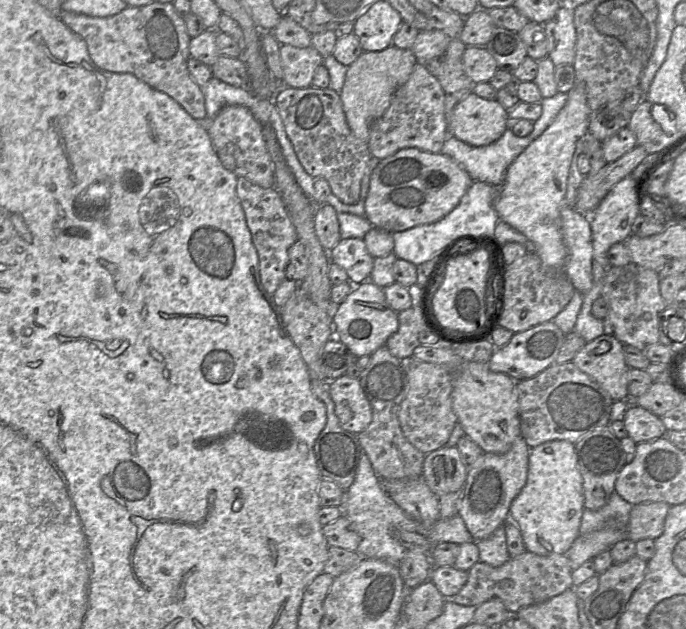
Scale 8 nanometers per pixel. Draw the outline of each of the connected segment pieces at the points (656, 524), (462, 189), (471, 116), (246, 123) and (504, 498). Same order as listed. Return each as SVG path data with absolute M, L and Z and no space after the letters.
M645 502L632 507L628 524L628 539L637 542L655 540L664 531L670 505L665 502Z
M405 148L377 162L370 175L365 217L373 227L391 233L435 223L448 215L473 183L469 174L442 153Z
M470 92L455 107L449 135L474 147L498 140L510 127L508 111L495 100L486 100Z
M225 106L206 122L207 133L222 165L237 177L243 177L265 189L275 188L273 162L267 150L263 125L243 106Z
M520 435L504 454L482 452L468 469L458 514L464 521L473 541L488 538L499 526L509 520L512 501L527 481L530 447Z

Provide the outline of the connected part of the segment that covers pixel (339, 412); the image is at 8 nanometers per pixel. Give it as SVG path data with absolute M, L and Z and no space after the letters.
M341 376L328 385L334 411L343 429L358 435L372 421L372 408L359 379Z

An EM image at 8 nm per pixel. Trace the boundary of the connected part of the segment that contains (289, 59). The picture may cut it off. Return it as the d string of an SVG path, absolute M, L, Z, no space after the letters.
M287 44L280 46L283 69L281 86L307 88L312 86L316 68L323 63L322 55L312 46L298 48Z

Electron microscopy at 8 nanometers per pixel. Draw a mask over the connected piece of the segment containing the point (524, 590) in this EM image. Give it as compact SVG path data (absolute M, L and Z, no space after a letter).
M525 551L519 556L510 557L499 567L477 562L468 570L468 579L461 590L445 601L463 606L479 606L494 598L500 599L507 611L518 612L524 607L543 603L573 587L572 569L565 554L540 556Z

